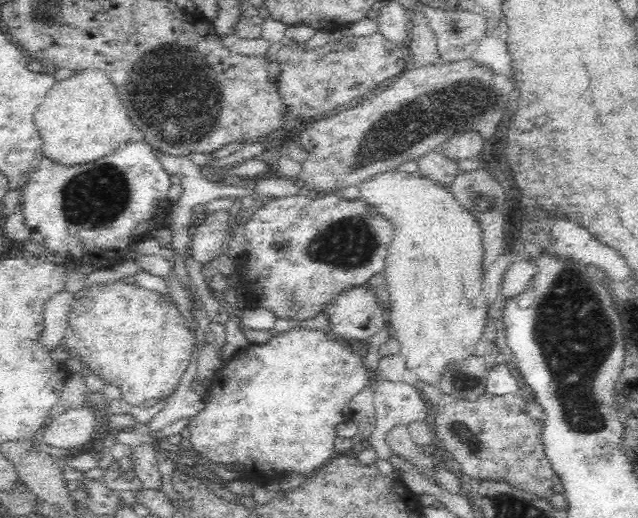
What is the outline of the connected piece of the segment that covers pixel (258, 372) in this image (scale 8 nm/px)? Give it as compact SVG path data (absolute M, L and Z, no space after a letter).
M290 327L290 329L279 331L276 336L270 337L266 343L250 344L244 349L236 351L230 359L226 360L223 367L216 371L210 378L210 391L205 394L205 408L191 419L188 426L190 443L200 457L214 464L219 468L242 475L258 472L264 477L279 476L282 472L295 472L304 475L311 475L332 457L335 448L335 441L338 438L335 427L351 418L350 401L364 389L370 386L370 370L364 364L364 358L352 348L352 342L344 340L336 332L327 332L316 328Z

